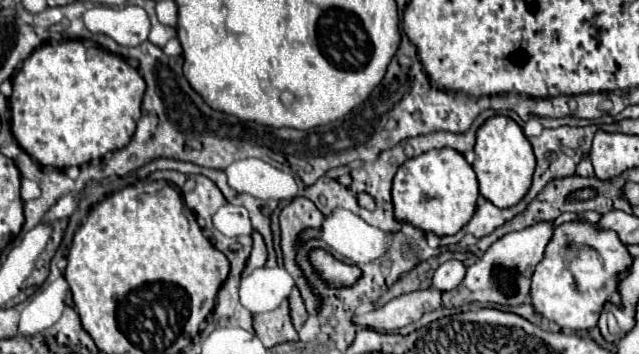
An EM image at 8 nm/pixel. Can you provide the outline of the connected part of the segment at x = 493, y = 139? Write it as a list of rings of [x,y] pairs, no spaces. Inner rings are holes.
[[[491,117],[477,131],[475,143],[475,163],[473,169],[479,181],[479,193],[499,209],[509,209],[517,205],[531,187],[531,177],[535,171],[535,155],[531,143],[523,135],[523,129],[509,117]]]

